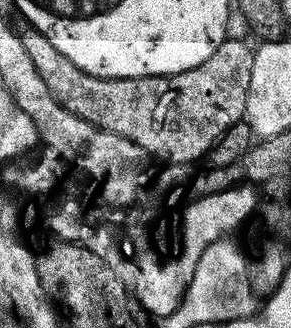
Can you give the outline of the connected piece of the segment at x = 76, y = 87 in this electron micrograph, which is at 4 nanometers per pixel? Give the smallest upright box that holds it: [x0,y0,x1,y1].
[21,30,253,166]

